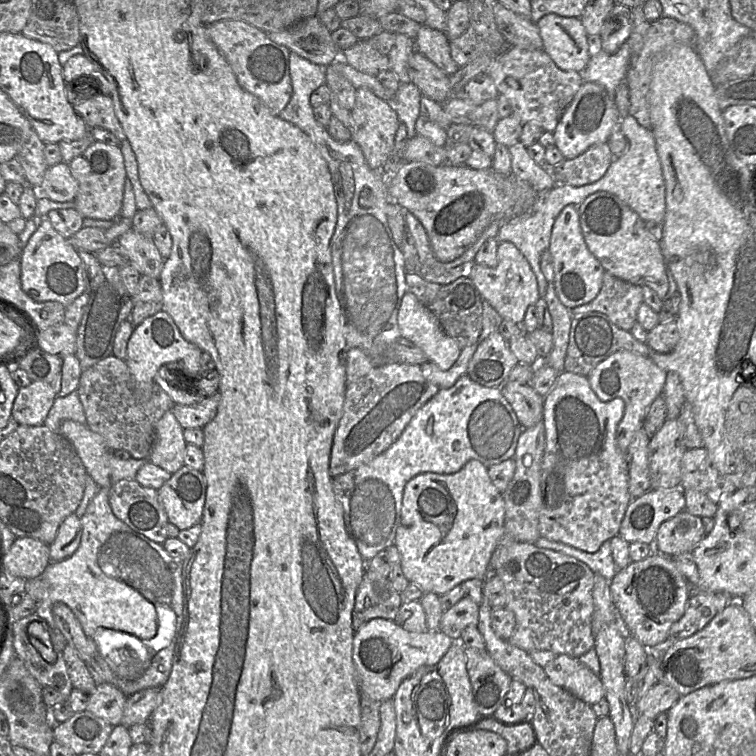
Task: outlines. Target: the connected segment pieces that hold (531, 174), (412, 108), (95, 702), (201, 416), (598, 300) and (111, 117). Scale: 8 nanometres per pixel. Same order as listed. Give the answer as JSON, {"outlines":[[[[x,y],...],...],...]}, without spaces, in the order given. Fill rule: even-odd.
{"outlines":[[[[519,141],[508,148],[511,155],[511,174],[528,182],[537,192],[552,189],[556,184],[546,168],[529,156],[527,148]]],[[[400,83],[392,99],[388,100],[400,123],[406,126],[407,140],[416,136],[415,125],[420,116],[421,98],[422,95],[414,84]]],[[[111,683],[97,685],[89,694],[87,711],[102,718],[112,726],[120,725],[123,716],[125,696],[116,686]]],[[[217,392],[194,405],[174,404],[171,410],[183,429],[203,428],[215,417],[220,400]]],[[[605,271],[602,287],[596,298],[575,307],[571,313],[575,316],[599,312],[617,327],[630,331],[637,322],[637,311],[642,303],[643,287],[625,282]]],[[[89,89],[81,92],[84,93],[81,96],[85,94],[87,96],[73,105],[75,112],[83,119],[89,129],[103,128],[122,142],[126,136],[115,115],[111,96],[90,92]]]]}

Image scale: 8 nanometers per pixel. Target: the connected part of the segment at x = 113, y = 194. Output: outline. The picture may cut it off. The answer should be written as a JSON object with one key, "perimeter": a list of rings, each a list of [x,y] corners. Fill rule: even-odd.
{"perimeter":[[[94,141],[84,152],[69,163],[70,172],[78,183],[74,209],[83,217],[98,220],[114,220],[119,216],[123,203],[126,179],[124,159],[117,145]]]}

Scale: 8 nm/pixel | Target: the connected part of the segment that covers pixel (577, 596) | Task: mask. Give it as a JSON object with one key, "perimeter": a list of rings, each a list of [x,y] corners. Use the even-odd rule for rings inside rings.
{"perimeter":[[[513,542],[497,546],[490,559],[490,567],[503,582],[507,598],[505,607],[515,615],[516,625],[508,639],[509,643],[528,653],[547,650],[556,655],[566,654],[575,658],[581,657],[594,647],[592,589],[595,573],[585,563],[554,550],[536,547],[534,544]]]}

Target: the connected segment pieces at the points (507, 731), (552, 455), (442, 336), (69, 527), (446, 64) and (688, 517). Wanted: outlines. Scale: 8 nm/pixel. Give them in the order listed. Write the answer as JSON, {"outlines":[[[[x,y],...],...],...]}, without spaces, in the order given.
{"outlines":[[[[487,720],[480,722],[477,730],[488,730],[501,735],[507,741],[507,751],[510,755],[523,753],[536,743],[532,729],[527,724],[504,726],[496,721]]],[[[566,371],[559,373],[552,389],[543,398],[546,446],[541,469],[540,535],[587,553],[595,553],[605,541],[619,536],[621,522],[632,501],[628,490],[626,452],[619,448],[616,439],[617,426],[625,409],[624,401],[619,398],[601,401],[592,390],[587,376]]],[[[407,291],[401,300],[397,325],[401,337],[420,348],[427,360],[443,371],[449,370],[461,354],[458,343],[442,330],[436,316],[411,292]]],[[[70,514],[60,524],[55,540],[49,545],[51,562],[70,557],[79,547],[82,535],[80,517]]],[[[421,25],[414,43],[417,52],[447,75],[453,75],[458,71],[458,65],[450,56],[449,40],[443,31]]],[[[683,510],[660,525],[654,550],[667,557],[689,553],[706,535],[701,517]]]]}

